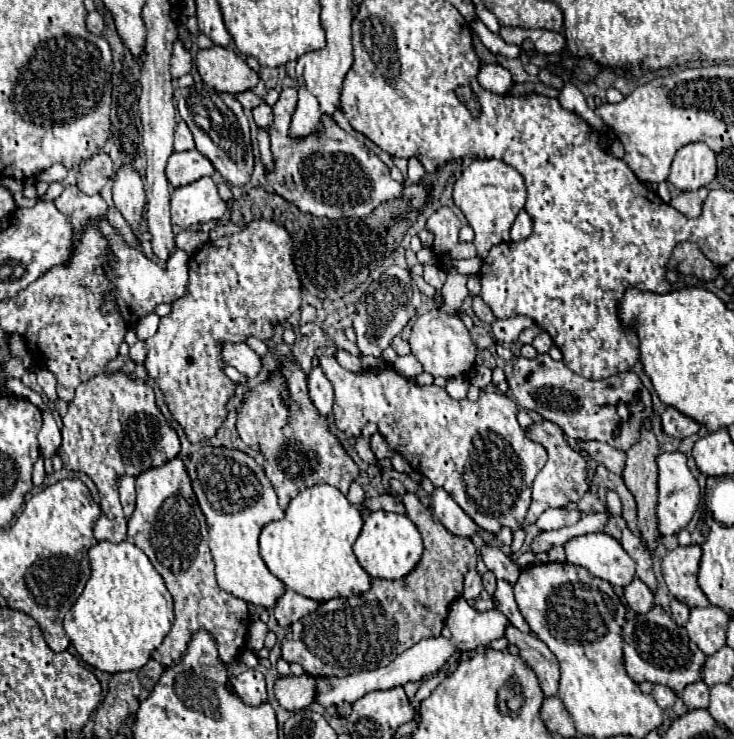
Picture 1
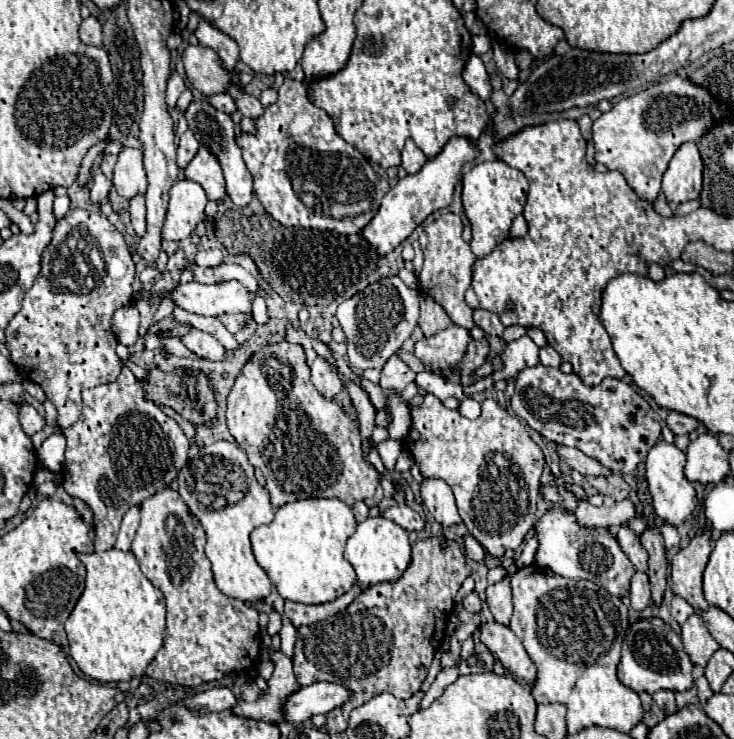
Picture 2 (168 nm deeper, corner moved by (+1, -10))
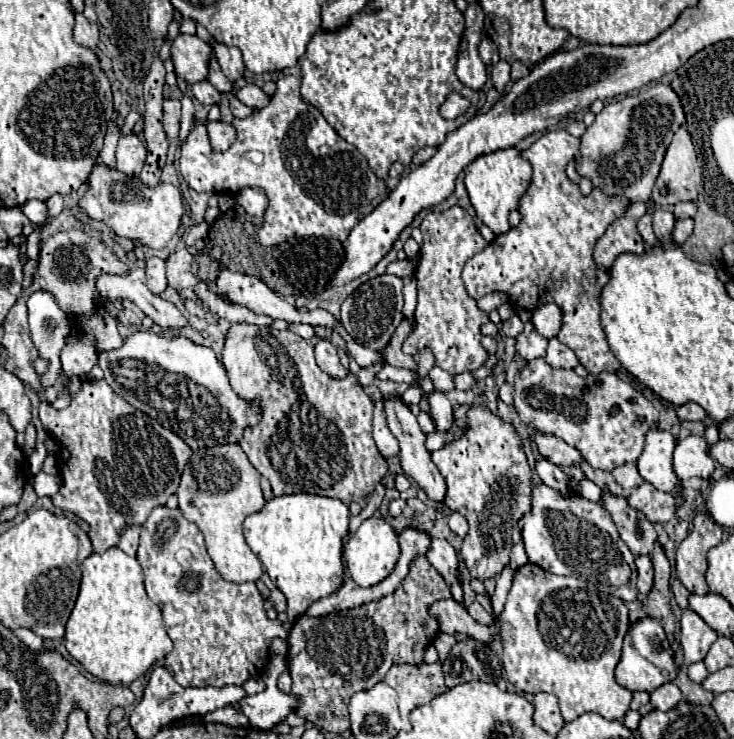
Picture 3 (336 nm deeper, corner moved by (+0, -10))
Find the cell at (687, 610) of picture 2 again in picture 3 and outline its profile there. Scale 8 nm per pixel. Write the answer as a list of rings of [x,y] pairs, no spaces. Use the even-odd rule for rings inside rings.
[[[675,578],[673,580],[673,584],[671,584],[671,590],[673,590],[673,594],[675,594],[675,600],[677,600],[677,604],[681,606],[681,610],[687,610],[687,598],[689,598],[689,590]]]

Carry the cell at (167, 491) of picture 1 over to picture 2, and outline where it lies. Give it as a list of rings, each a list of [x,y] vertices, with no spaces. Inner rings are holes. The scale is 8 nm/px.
[[[164,488],[154,496],[146,498],[140,504],[140,528],[132,540],[132,552],[138,558],[144,576],[162,590],[166,600],[166,634],[164,646],[158,650],[156,658],[148,664],[146,676],[178,686],[200,686],[204,682],[214,682],[230,672],[240,672],[254,666],[260,658],[260,628],[258,628],[258,612],[242,600],[224,596],[212,578],[210,560],[204,554],[206,534],[198,522],[198,518],[188,510],[182,496],[172,490]]]

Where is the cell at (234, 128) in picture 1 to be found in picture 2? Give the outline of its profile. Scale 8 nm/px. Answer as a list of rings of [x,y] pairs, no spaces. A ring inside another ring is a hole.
[[[194,100],[190,102],[190,106],[184,112],[186,120],[188,120],[188,128],[192,130],[192,134],[210,150],[212,156],[218,158],[222,172],[224,172],[224,180],[226,180],[226,194],[232,198],[232,202],[236,206],[248,206],[248,202],[252,200],[252,176],[246,168],[246,162],[242,158],[242,150],[236,144],[236,132],[234,132],[234,122],[226,112],[216,110],[208,100]]]

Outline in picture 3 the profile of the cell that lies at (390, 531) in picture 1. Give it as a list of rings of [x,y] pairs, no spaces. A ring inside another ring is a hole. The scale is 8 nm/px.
[[[367,518],[345,546],[345,560],[347,560],[349,576],[363,588],[375,586],[375,582],[381,582],[383,578],[387,578],[397,558],[399,558],[397,534],[383,518]]]

